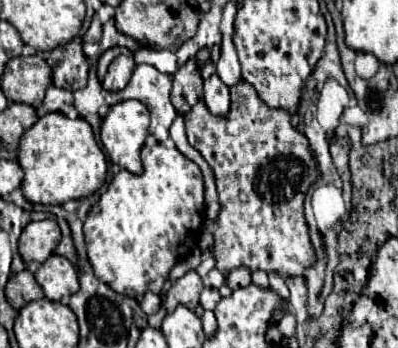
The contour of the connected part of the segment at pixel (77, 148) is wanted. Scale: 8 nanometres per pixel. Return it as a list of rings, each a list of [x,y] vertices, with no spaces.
[[[59,112],[45,114],[27,132],[23,132],[17,160],[25,172],[21,184],[23,196],[33,204],[49,206],[87,198],[101,188],[107,178],[107,162],[95,142],[91,126],[83,118],[71,120]]]

